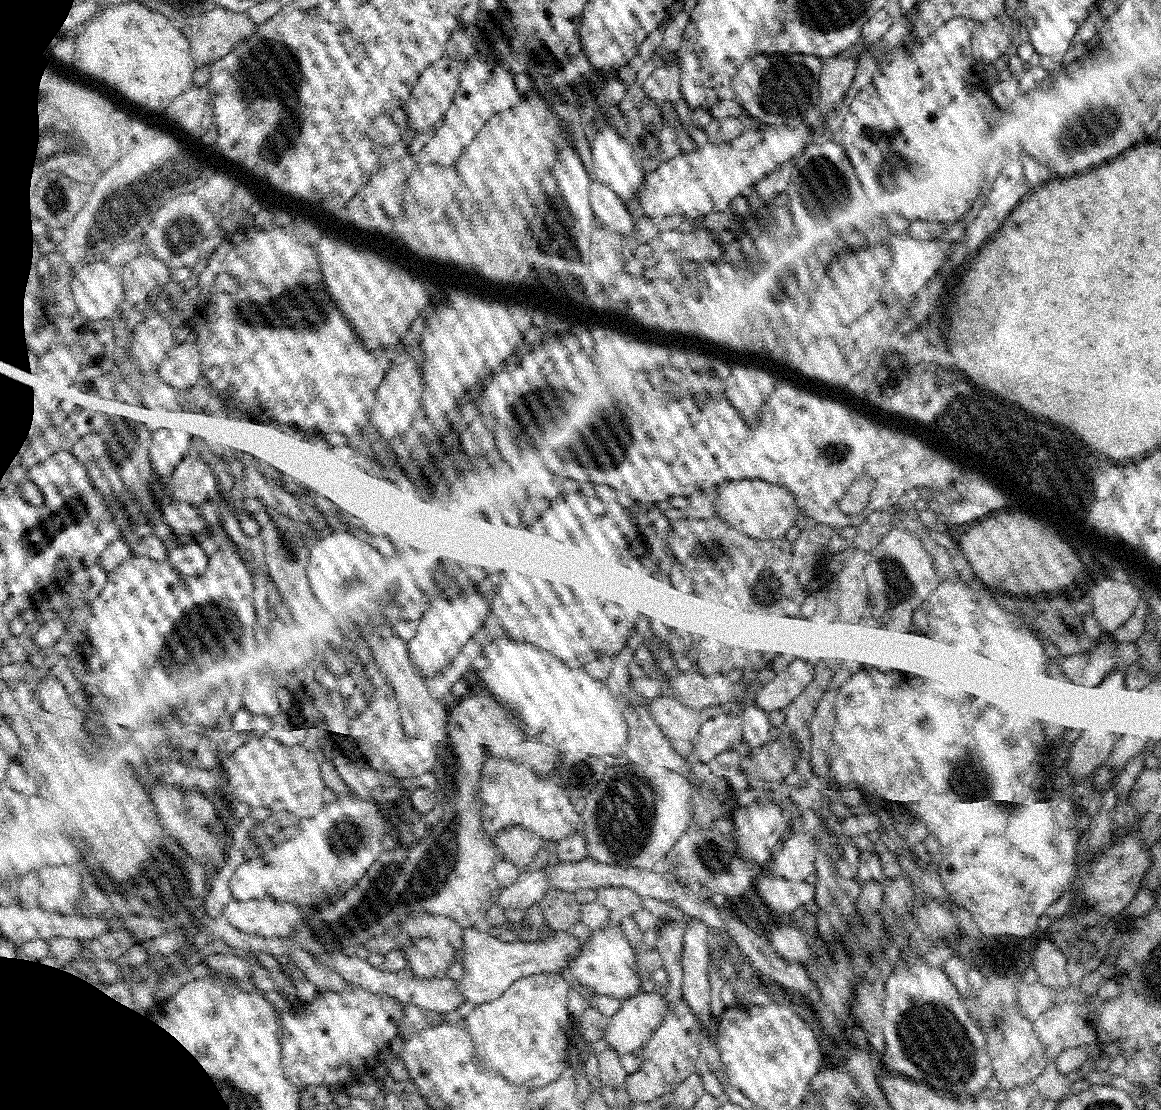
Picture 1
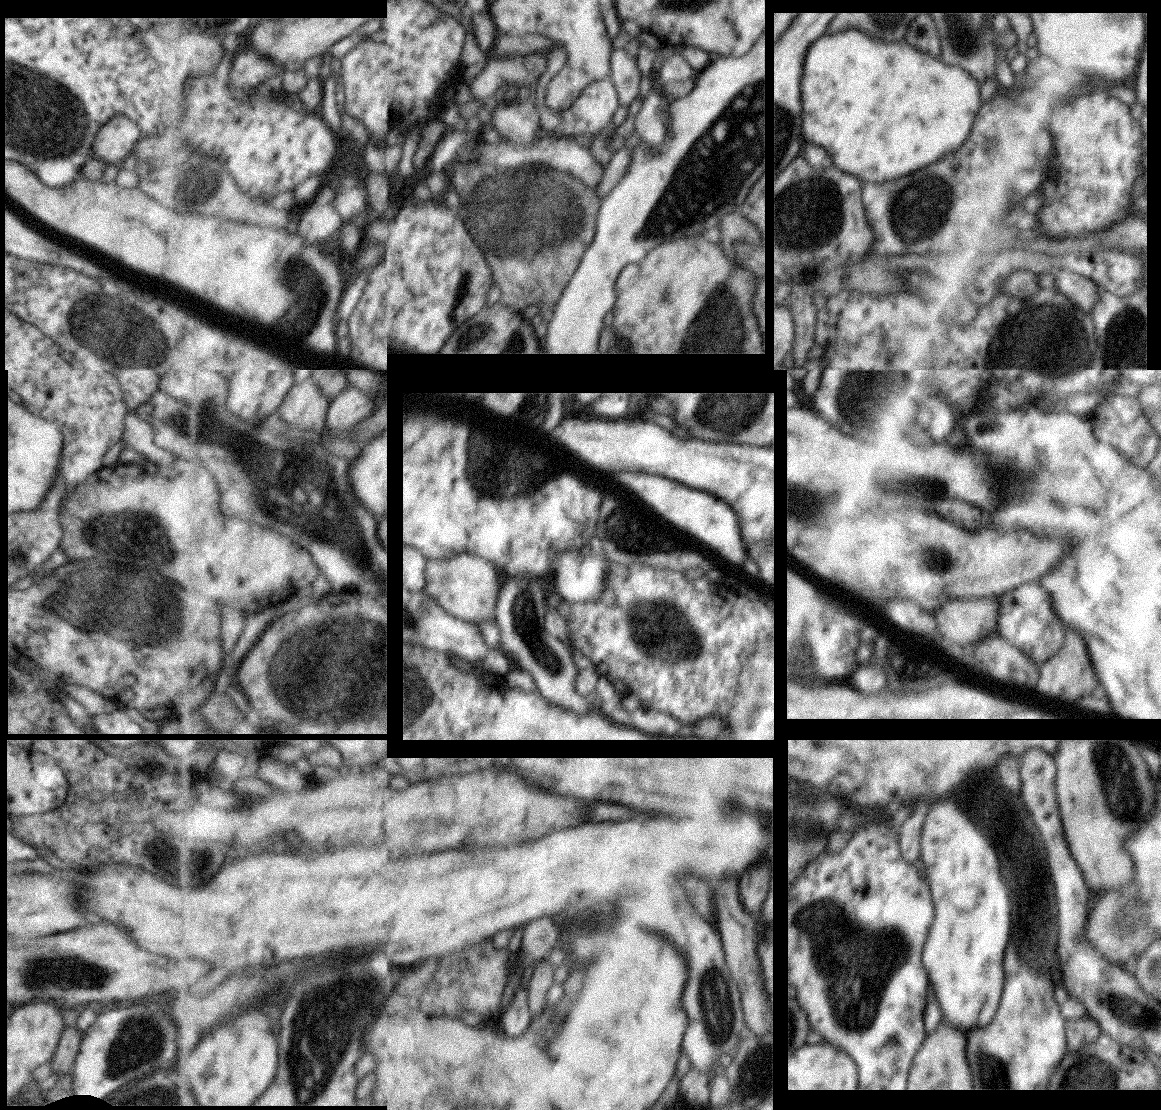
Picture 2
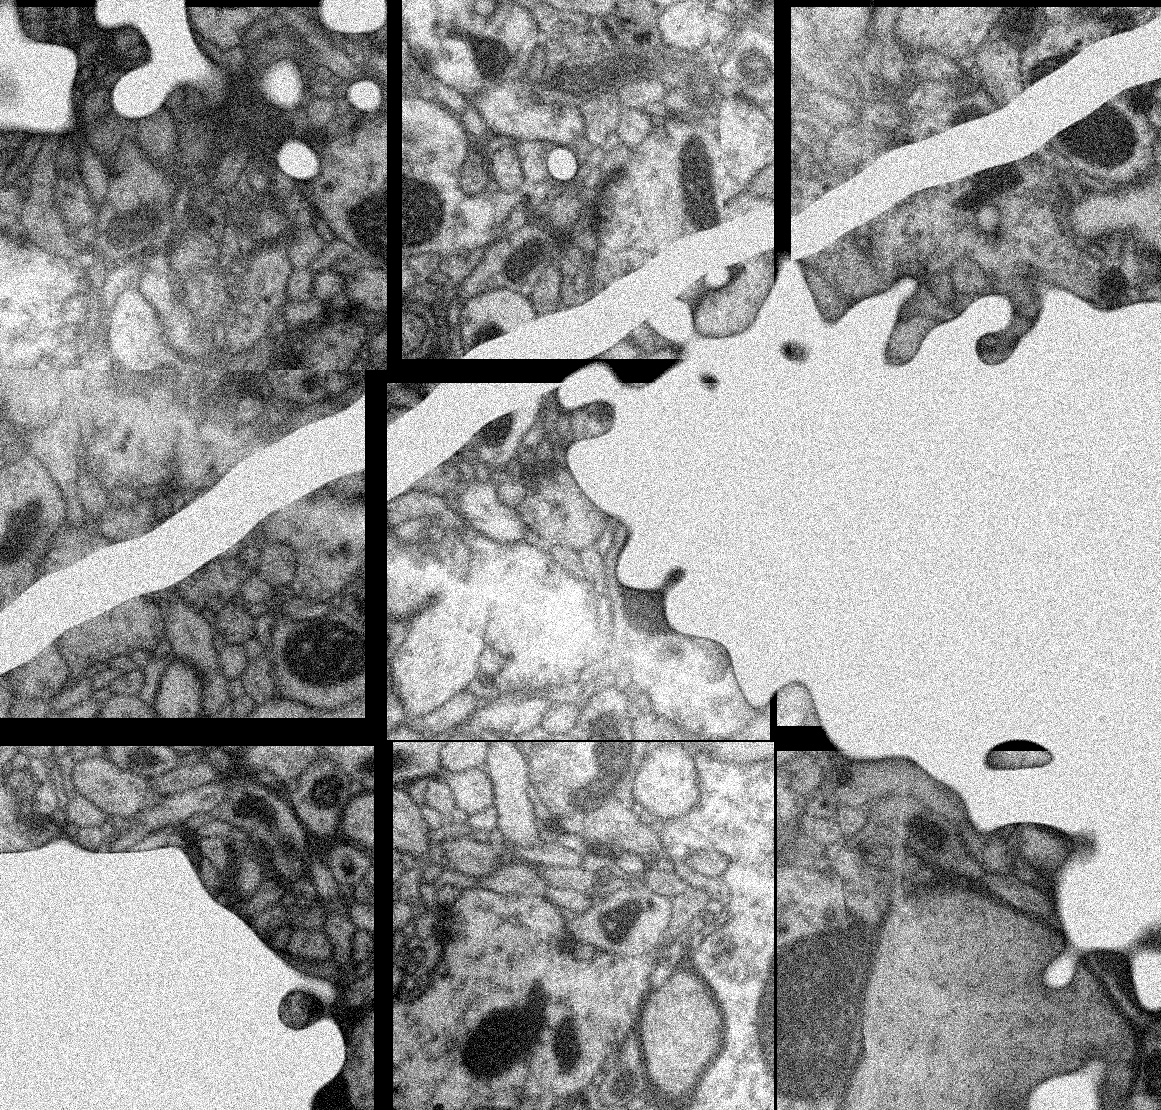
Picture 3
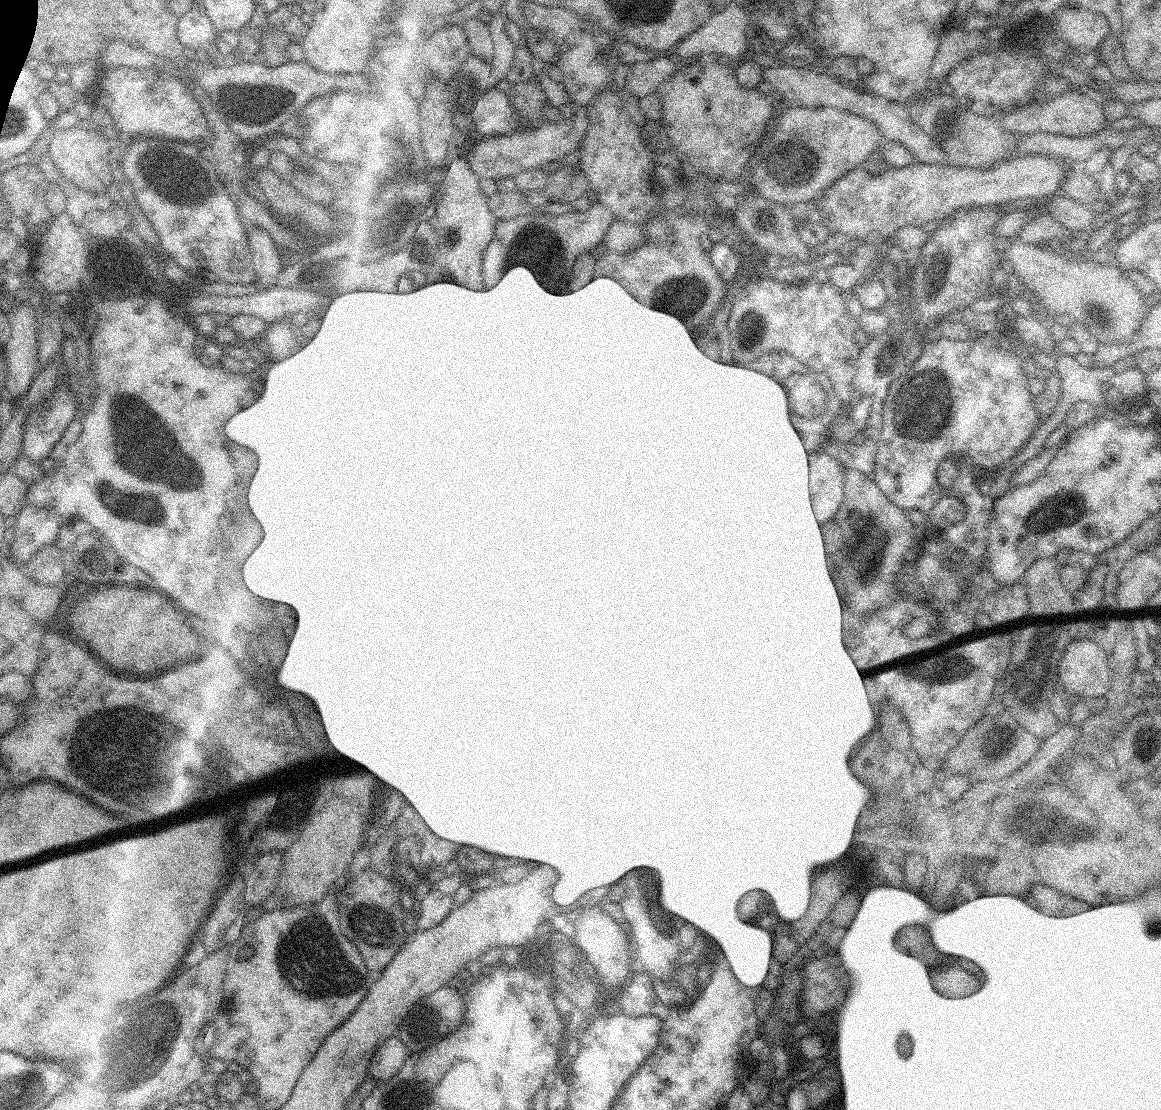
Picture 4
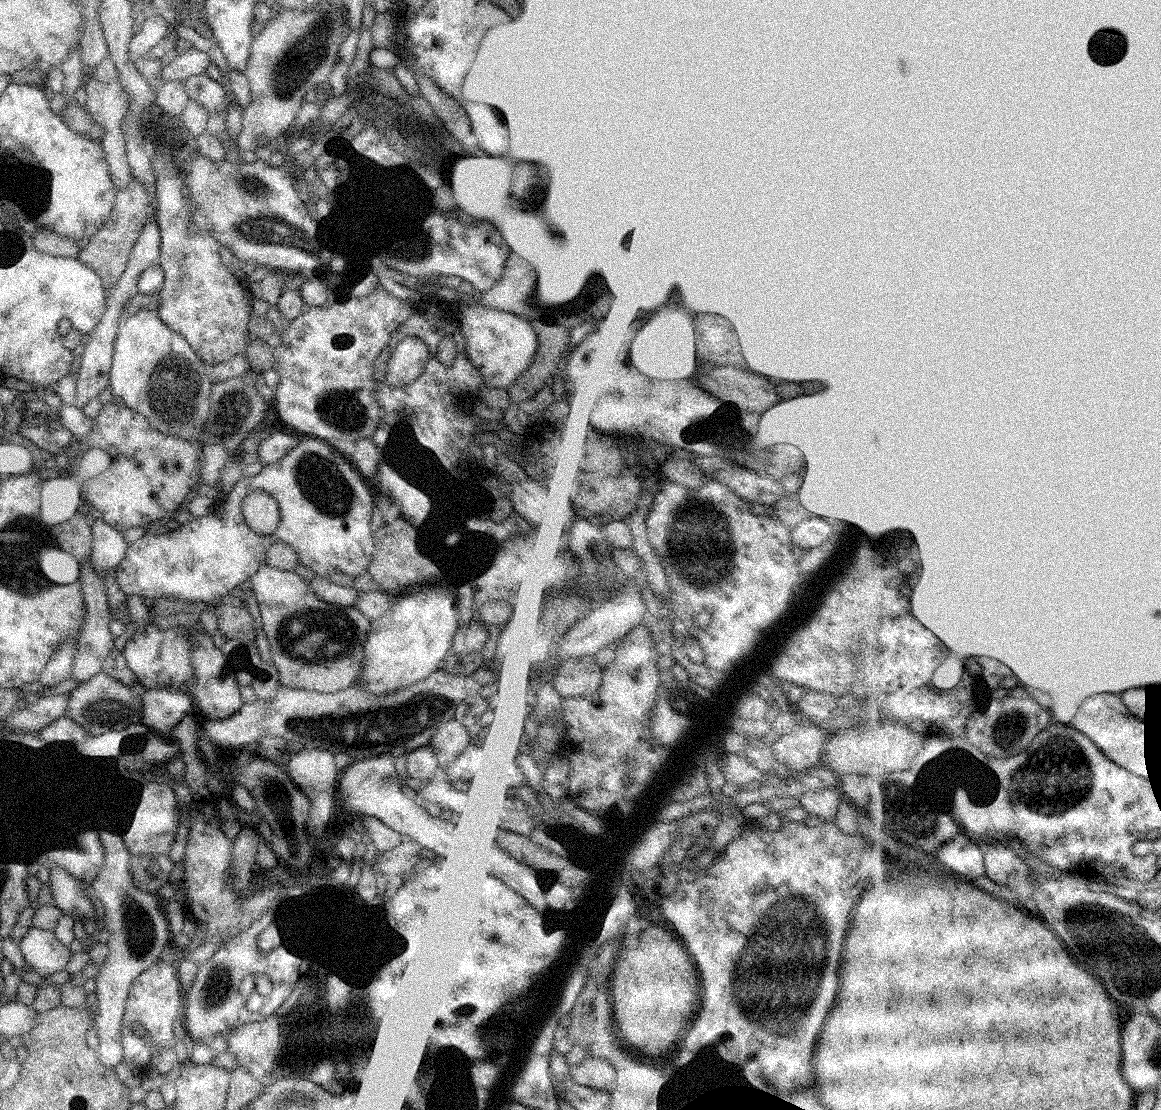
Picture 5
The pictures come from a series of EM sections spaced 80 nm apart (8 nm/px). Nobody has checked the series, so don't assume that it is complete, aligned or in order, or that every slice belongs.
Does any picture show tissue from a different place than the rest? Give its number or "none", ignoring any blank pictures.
2

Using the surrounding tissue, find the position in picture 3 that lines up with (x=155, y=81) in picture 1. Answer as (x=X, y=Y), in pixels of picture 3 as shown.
(x=945, y=17)

